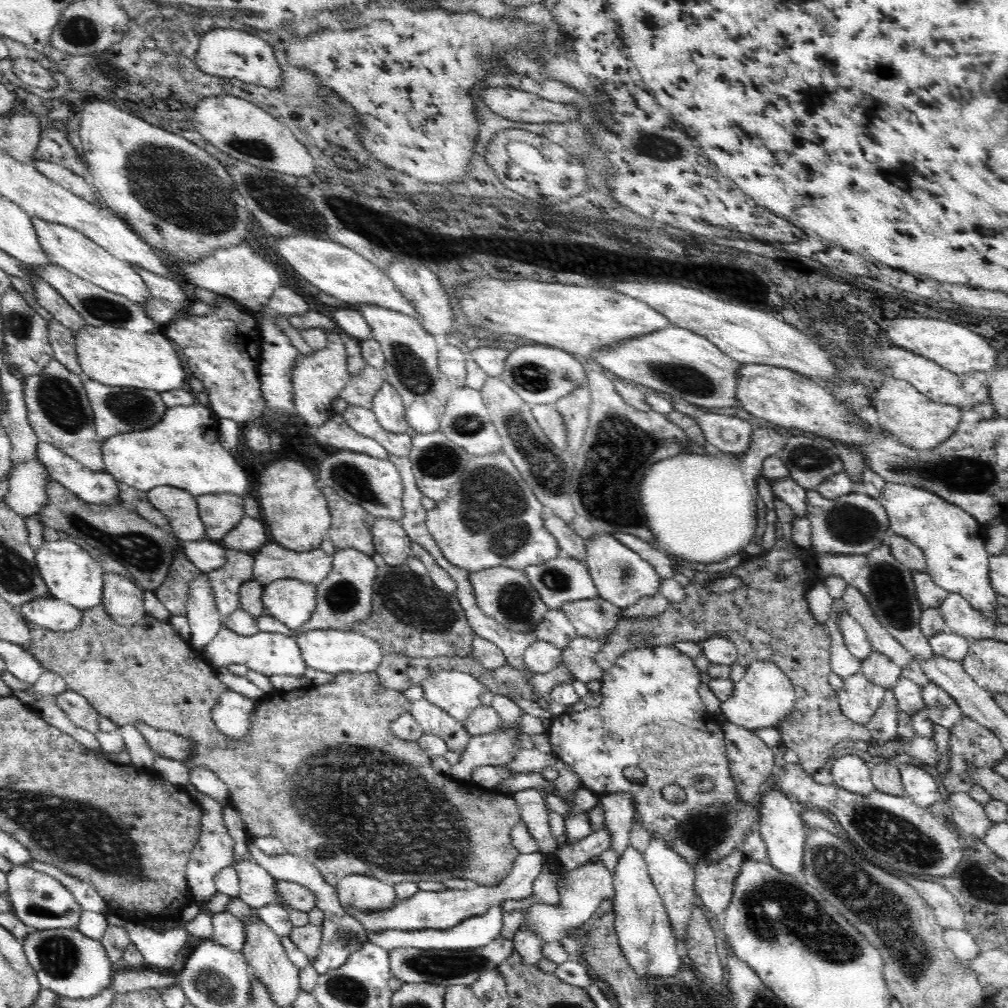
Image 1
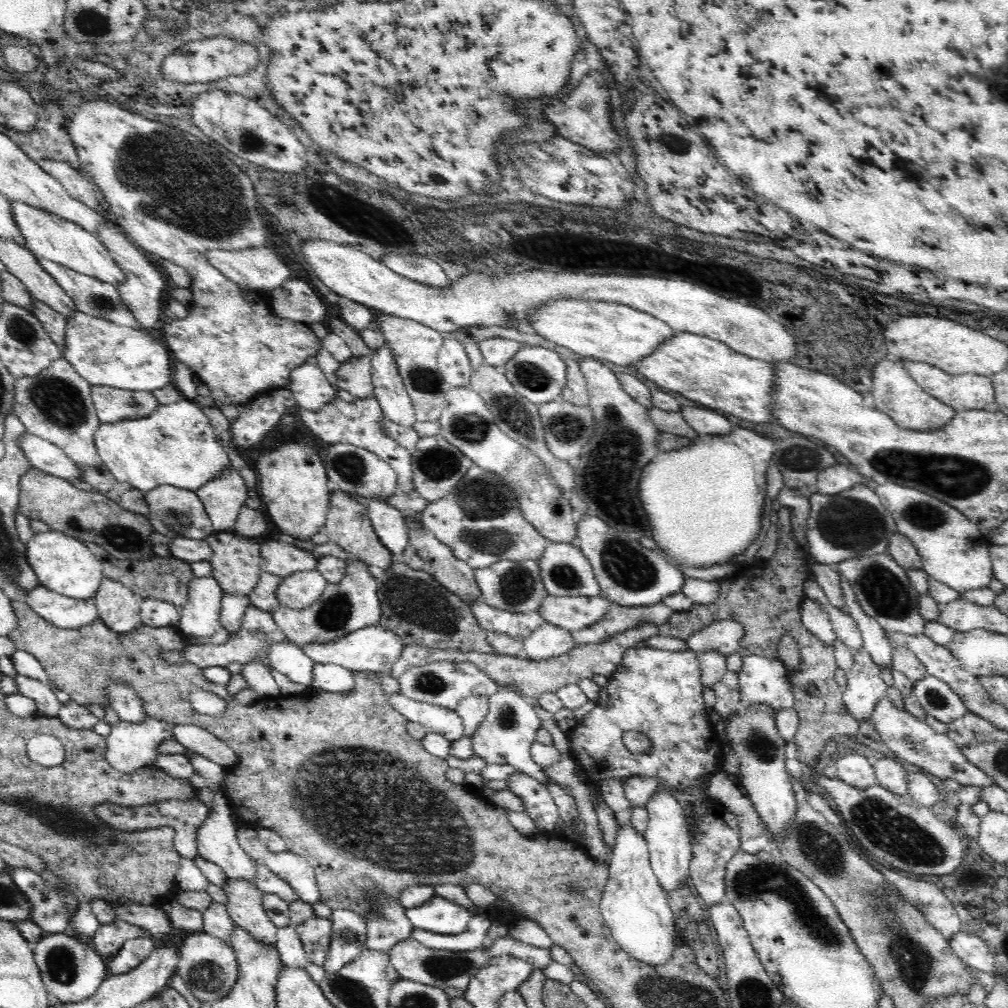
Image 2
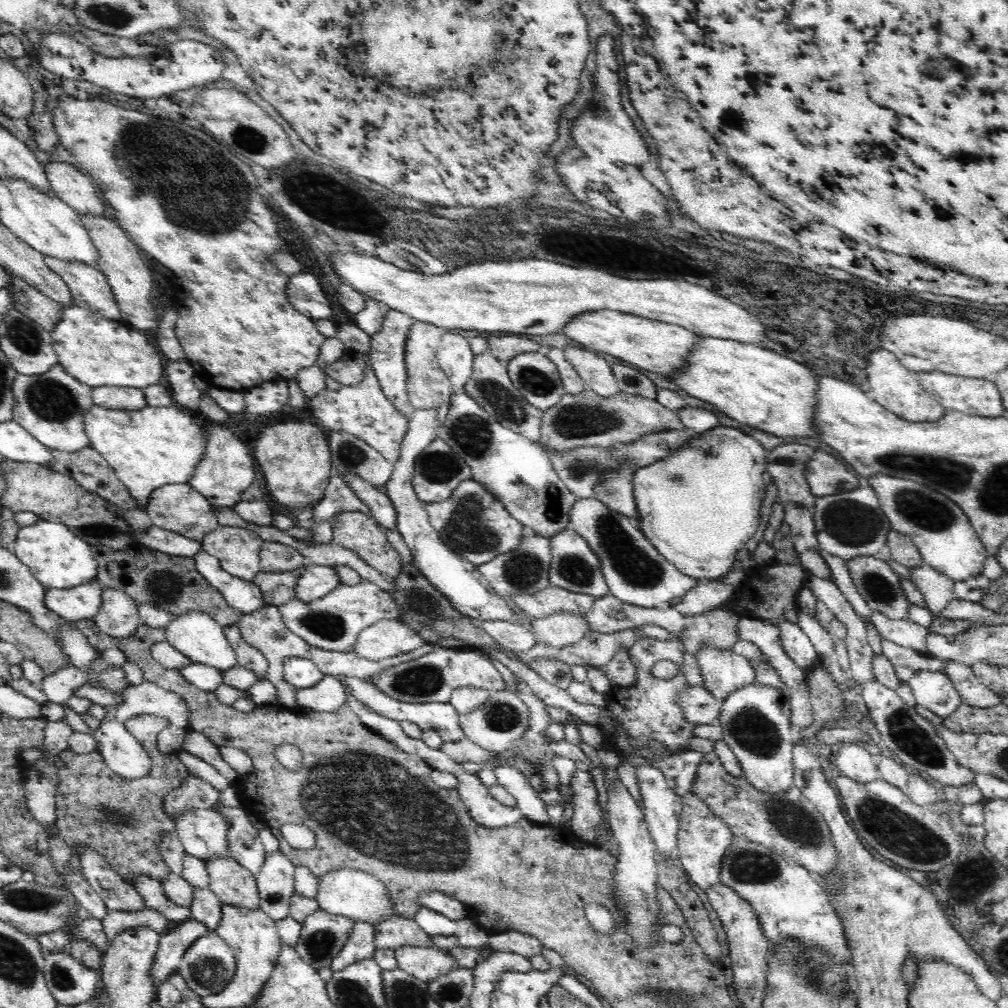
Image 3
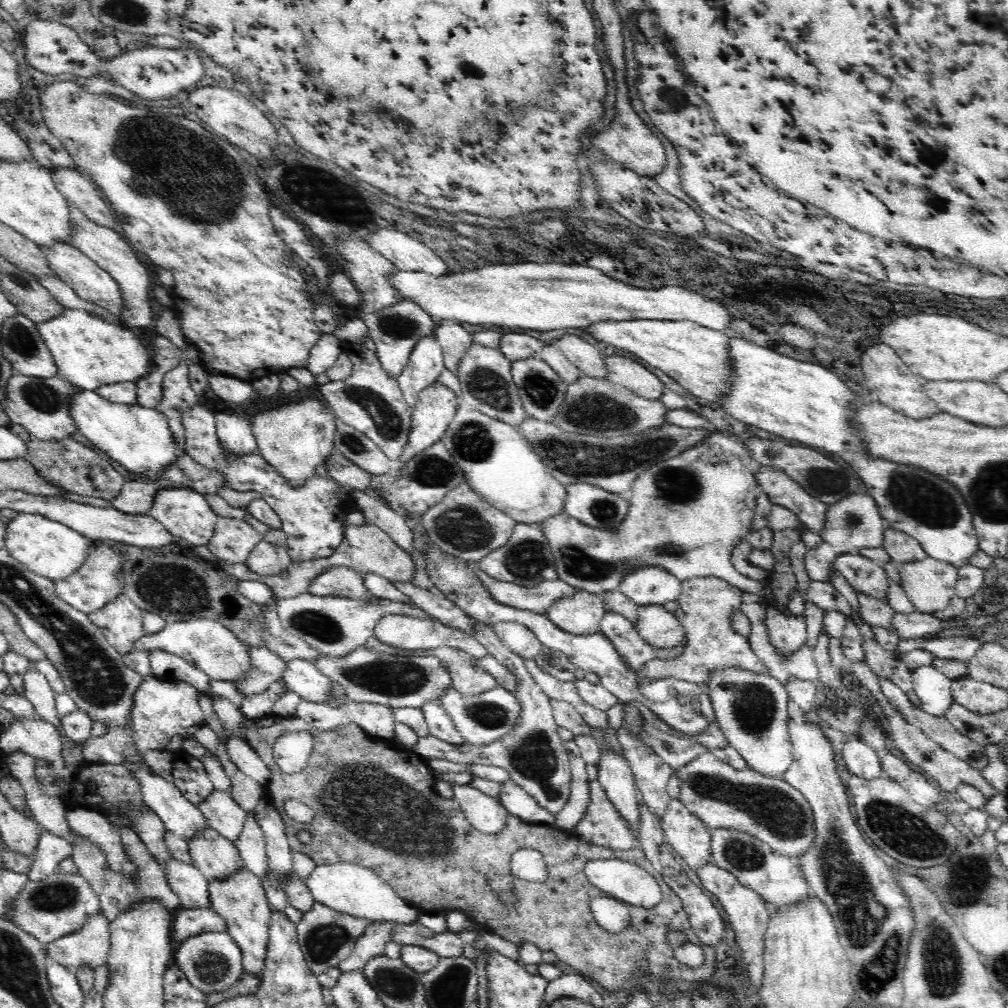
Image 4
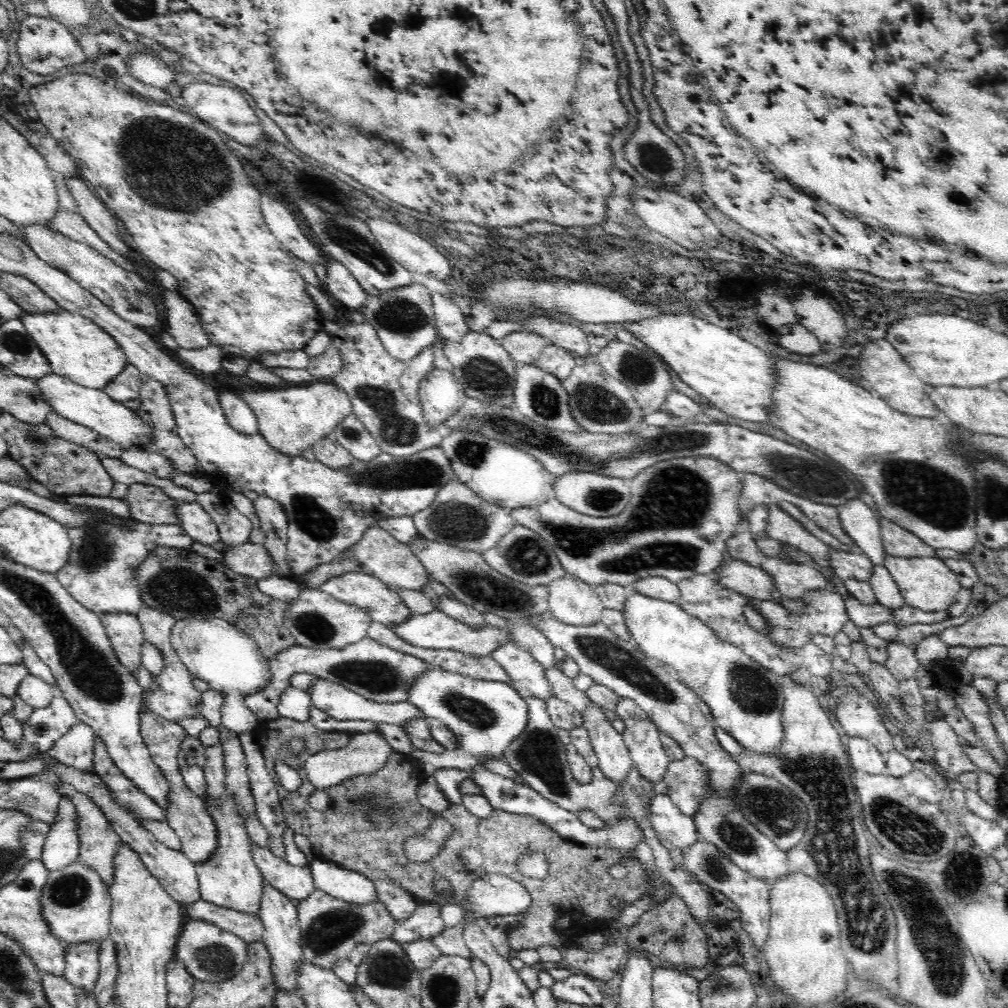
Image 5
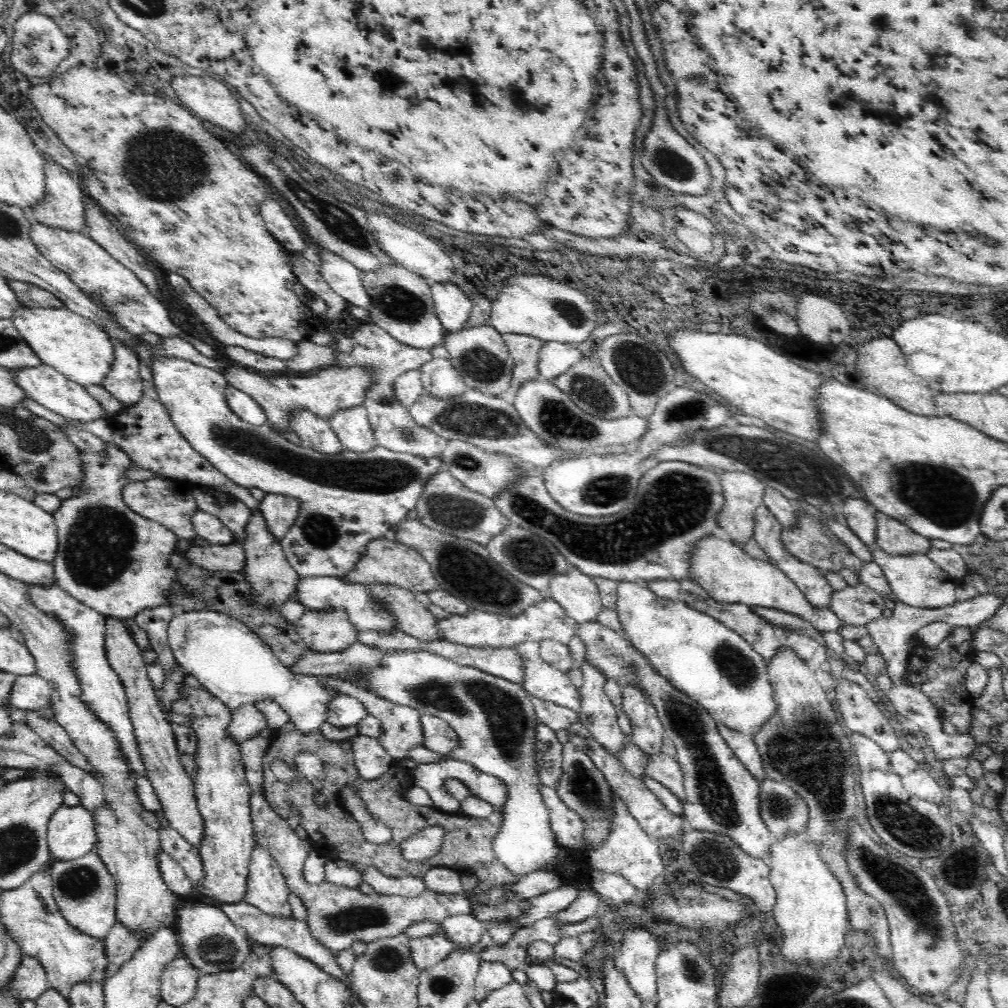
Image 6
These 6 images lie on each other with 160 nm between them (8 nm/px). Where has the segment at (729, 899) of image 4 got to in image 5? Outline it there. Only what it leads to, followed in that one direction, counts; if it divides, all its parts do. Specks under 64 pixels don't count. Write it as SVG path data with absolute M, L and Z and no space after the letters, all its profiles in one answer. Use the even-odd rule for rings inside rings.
M697 840L693 845L688 845L681 851L683 854L681 868L690 873L697 882L707 884L732 899L738 905L740 920L744 922L744 928L754 939L755 946L762 949L766 945L770 930L771 908L769 898L772 880L756 877L750 871L742 869L740 865L736 865L732 861L730 855L710 841Z

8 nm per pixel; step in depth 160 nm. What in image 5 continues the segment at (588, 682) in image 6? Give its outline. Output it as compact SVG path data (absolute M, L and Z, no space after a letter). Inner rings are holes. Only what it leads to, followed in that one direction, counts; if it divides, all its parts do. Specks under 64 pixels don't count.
M590 701L581 713L583 728L586 728L598 757L598 767L610 779L621 784L633 765L623 734L614 729L613 722L606 716L606 710L597 702Z

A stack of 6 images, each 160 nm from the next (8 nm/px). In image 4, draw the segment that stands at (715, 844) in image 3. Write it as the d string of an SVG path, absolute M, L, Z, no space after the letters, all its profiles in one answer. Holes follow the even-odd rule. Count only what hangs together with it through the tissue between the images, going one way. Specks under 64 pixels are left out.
M670 797L661 816L665 841L680 854L692 870L710 860L711 846L709 828L695 818L677 798Z

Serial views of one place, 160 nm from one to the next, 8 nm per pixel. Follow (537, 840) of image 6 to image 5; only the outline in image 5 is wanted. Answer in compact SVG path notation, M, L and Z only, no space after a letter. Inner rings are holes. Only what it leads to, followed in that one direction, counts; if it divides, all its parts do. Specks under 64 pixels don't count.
M434 666L414 678L408 688L406 702L416 707L425 719L432 718L444 723L458 742L458 747L452 750L430 752L414 749L409 754L411 761L426 777L442 768L467 771L490 760L503 760L504 752L522 735L529 722L528 704L509 684L473 678Z

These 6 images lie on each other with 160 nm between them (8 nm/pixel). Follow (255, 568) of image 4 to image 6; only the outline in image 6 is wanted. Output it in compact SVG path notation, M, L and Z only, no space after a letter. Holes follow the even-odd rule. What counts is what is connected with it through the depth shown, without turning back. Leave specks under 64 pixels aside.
M241 543L226 545L204 544L196 546L192 544L186 552L180 552L181 556L191 564L191 566L203 568L210 572L230 571L241 572L245 554Z

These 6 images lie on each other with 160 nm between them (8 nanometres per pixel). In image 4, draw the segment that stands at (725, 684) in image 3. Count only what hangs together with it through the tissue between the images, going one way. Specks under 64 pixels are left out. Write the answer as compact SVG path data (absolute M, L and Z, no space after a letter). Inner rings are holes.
M697 576L681 581L678 608L674 613L688 631L688 645L682 656L668 660L656 658L646 662L638 670L641 679L672 677L704 687L710 680L710 670L716 668L722 670L726 666L739 666L756 673L768 673L769 666L754 653L750 639L734 629L732 614L741 608L742 593L742 590L725 580L711 576Z

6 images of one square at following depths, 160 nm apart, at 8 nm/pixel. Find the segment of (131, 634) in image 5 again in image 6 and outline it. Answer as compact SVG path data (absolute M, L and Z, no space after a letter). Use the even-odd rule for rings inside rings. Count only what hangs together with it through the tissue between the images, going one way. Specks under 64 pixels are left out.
M116 617L106 619L104 644L106 661L118 675L124 687L124 693L126 693L127 714L134 727L134 739L136 739L139 758L145 768L145 777L154 787L170 825L182 833L182 836L186 837L192 845L198 847L203 835L203 820L198 811L195 786L180 762L172 727L170 727L167 716L160 710L159 699L150 682L141 650L121 619Z

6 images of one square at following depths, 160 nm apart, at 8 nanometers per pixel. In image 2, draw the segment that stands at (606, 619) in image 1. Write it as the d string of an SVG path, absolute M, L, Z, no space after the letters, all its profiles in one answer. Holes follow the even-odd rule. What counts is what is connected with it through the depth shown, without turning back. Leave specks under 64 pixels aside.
M546 595L535 610L545 622L574 632L604 616L611 602L598 596Z

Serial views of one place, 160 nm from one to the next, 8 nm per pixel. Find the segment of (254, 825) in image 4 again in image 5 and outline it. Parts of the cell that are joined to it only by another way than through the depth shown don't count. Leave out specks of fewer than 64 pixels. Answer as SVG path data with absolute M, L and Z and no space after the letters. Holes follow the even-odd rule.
M252 842L252 855L263 879L268 879L291 899L302 900L315 889L310 863L304 866L290 865L267 848L260 848L255 842Z

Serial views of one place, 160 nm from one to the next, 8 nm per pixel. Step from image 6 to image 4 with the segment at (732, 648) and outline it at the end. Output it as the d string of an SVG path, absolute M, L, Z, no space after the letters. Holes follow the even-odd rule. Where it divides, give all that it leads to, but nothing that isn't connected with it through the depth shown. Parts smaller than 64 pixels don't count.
M659 604L639 605L635 616L635 630L641 639L652 648L660 650L676 650L678 646L686 648L688 645L688 631L682 625L682 621L676 617L676 613L666 610ZM726 666L722 670L710 670L710 680L704 688L711 699L719 728L729 745L746 759L748 768L781 776L793 759L788 729L790 697L786 686L768 673Z

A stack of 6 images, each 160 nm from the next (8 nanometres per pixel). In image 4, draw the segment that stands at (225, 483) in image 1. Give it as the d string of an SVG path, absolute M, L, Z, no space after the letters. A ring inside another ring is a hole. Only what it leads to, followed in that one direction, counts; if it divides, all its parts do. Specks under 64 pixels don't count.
M78 389L71 394L67 411L78 432L128 468L130 474L137 475L125 480L119 495L109 502L111 507L126 514L148 513L160 490L158 482L163 479L160 472L185 455L175 452L175 444L165 418L154 408L144 408L136 403L116 403L106 400L96 391L86 389Z

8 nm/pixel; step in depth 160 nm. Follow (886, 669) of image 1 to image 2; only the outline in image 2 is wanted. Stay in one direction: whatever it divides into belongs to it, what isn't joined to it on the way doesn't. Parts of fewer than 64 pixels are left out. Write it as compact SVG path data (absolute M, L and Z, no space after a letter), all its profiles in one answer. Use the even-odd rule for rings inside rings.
M839 573L840 584L845 594L845 610L857 622L861 635L863 636L863 646L866 647L872 659L881 668L892 669L892 647L887 631L872 618L858 602L858 597L852 588L850 579L846 575Z

